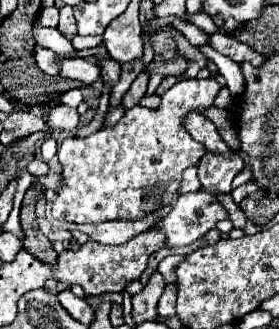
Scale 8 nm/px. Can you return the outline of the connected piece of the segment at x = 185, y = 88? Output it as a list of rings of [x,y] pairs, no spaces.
[[[213,77],[181,79],[169,91],[165,91],[157,109],[145,109],[141,105],[135,105],[113,127],[101,127],[97,133],[85,139],[67,137],[57,151],[57,157],[63,165],[63,187],[53,201],[53,217],[71,223],[103,223],[115,219],[135,221],[143,219],[151,211],[169,205],[175,197],[179,197],[183,171],[187,167],[195,167],[205,155],[205,147],[187,133],[183,119],[193,111],[203,113],[213,107],[219,89],[221,85]]]

